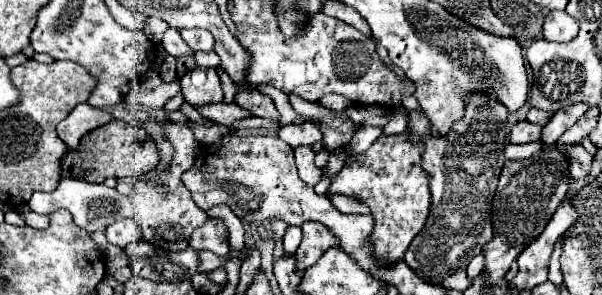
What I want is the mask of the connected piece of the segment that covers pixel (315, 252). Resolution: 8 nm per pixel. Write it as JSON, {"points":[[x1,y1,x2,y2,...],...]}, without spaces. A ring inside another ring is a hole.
{"points":[[304,222,302,244,298,246,298,252,296,252,296,274,302,278,304,268,316,264,318,258,332,246,340,248,340,242,336,240,336,236,332,236,330,228,326,228,320,222]]}

